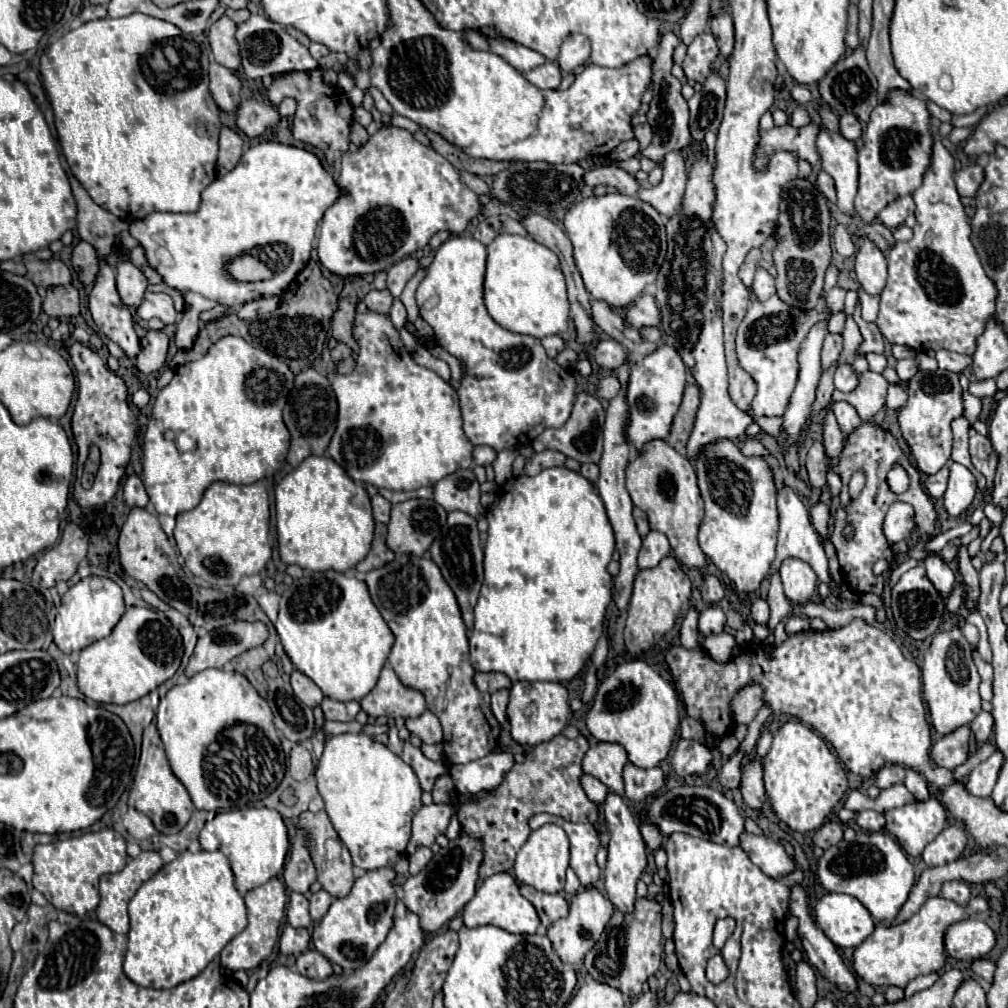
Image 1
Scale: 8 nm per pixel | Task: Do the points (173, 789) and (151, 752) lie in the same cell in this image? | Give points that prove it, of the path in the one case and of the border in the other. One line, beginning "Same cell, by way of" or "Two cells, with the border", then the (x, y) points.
Same cell, by way of (152, 765)

